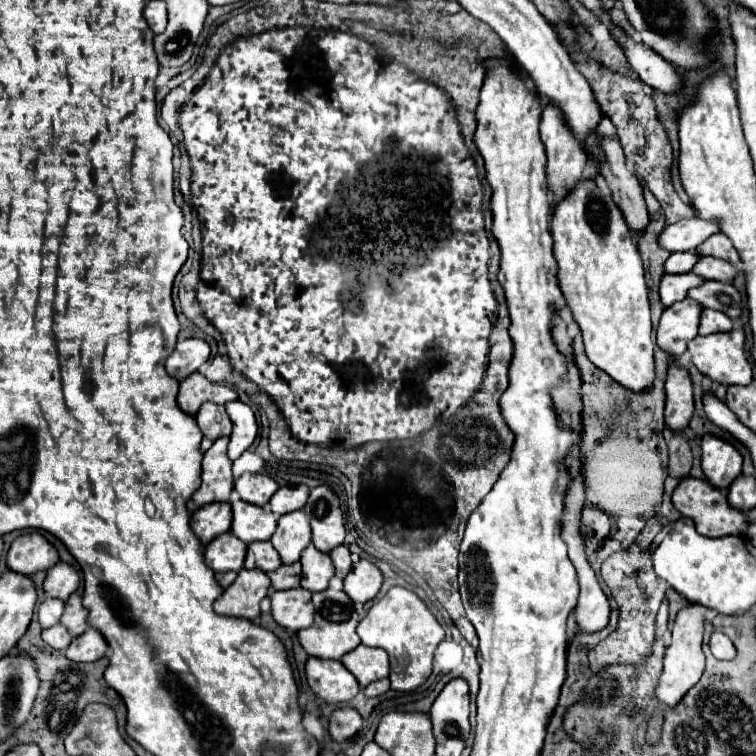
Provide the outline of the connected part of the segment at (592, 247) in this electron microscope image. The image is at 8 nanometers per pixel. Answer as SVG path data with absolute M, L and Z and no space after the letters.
M580 181L570 195L558 203L550 221L554 237L554 257L558 261L558 279L566 305L572 311L584 339L588 359L602 371L606 371L622 387L642 393L654 385L654 343L650 323L650 301L644 283L644 267L638 247L632 243L632 233L614 205L608 189L598 189L596 181Z

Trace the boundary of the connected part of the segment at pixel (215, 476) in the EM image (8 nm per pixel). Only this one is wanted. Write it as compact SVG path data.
M220 437L206 453L202 461L202 485L188 501L188 509L196 511L202 505L214 501L228 501L234 489L232 461L226 455L228 437Z

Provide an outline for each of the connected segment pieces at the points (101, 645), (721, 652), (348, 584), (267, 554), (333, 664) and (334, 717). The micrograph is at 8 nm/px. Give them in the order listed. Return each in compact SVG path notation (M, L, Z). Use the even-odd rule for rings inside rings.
M88 627L82 635L72 639L64 655L76 663L90 663L104 657L106 651L108 651L108 643L104 641L104 637L94 627Z
M714 631L710 637L710 649L714 653L716 659L734 659L736 657L736 647L730 641L730 637L726 637L720 631Z
M360 559L358 563L354 563L348 577L344 579L344 591L354 603L372 601L378 595L380 587L382 587L382 573L368 559Z
M254 541L248 545L248 555L244 561L244 569L262 569L274 571L282 565L282 559L270 541Z
M308 657L306 677L310 689L326 703L350 701L360 691L356 677L340 661L324 661L318 657Z
M344 707L344 709L336 709L330 715L330 735L334 741L346 741L350 737L354 737L358 731L362 729L362 717L356 709L352 707Z

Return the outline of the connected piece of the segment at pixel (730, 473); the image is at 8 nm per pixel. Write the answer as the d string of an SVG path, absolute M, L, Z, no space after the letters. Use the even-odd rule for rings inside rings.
M706 433L702 437L702 471L708 483L718 489L728 489L742 473L742 455L724 439Z

